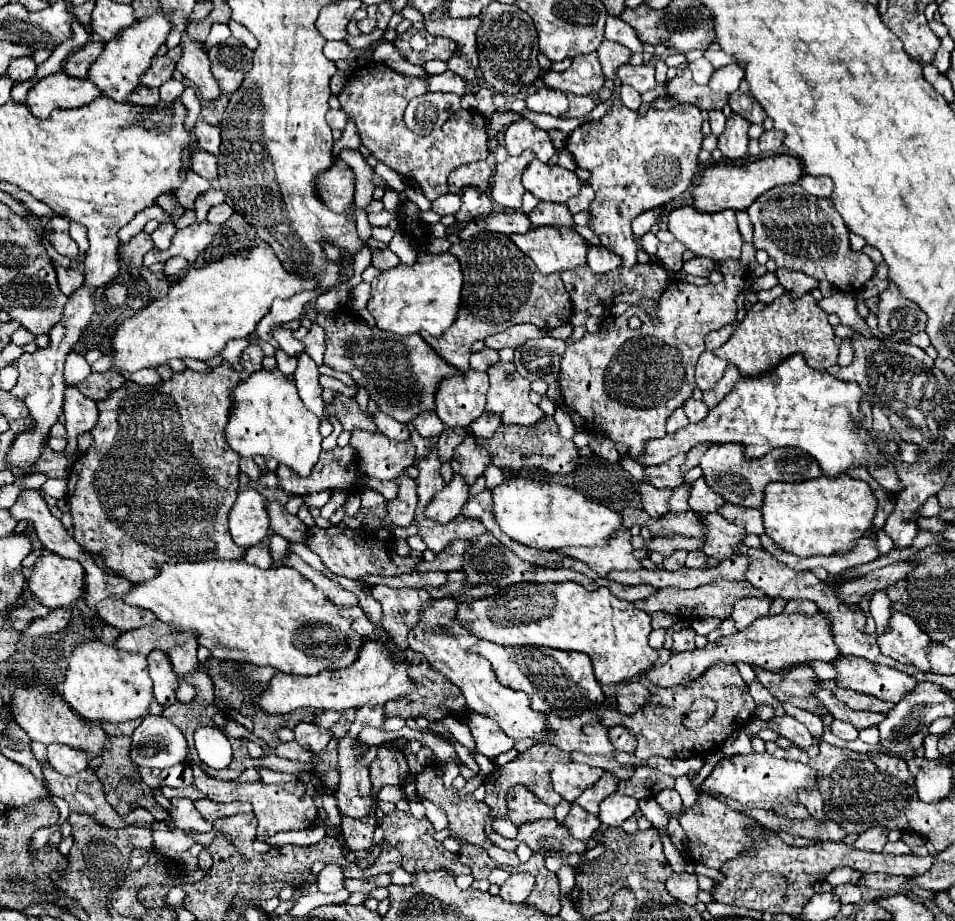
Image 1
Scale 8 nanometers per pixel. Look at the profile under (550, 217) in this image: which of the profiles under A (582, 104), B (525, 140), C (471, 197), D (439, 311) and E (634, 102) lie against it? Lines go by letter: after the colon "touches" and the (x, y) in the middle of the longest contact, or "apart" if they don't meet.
A: apart
B: apart
C: apart
D: apart
E: apart

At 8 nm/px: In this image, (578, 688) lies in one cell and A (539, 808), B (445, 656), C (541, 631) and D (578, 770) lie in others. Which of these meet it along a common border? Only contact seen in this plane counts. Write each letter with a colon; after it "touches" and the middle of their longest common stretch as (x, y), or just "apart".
A: apart
B: touches (503, 684)
C: touches (551, 648)
D: apart

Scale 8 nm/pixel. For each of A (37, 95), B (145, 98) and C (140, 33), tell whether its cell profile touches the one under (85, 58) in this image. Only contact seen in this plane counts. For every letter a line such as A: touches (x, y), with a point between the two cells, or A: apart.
A: touches (72, 76)
B: apart
C: touches (95, 59)

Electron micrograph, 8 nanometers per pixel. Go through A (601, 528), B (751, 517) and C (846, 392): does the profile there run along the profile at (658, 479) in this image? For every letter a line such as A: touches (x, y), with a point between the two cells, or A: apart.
A: apart
B: apart
C: touches (667, 461)

